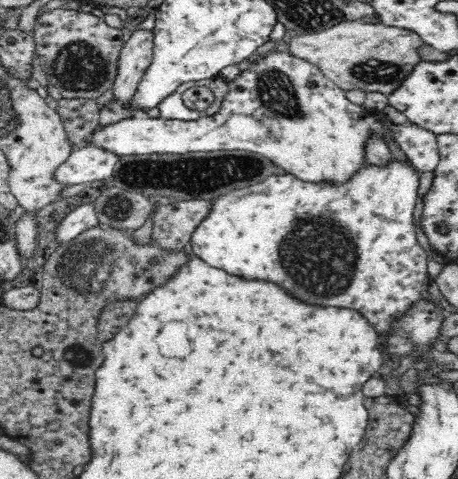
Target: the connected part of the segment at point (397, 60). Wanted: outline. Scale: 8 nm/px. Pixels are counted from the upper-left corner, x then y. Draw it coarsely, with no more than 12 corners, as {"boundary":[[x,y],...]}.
{"boundary":[[359,19],[297,34],[287,51],[344,91],[388,96],[423,38]]}

